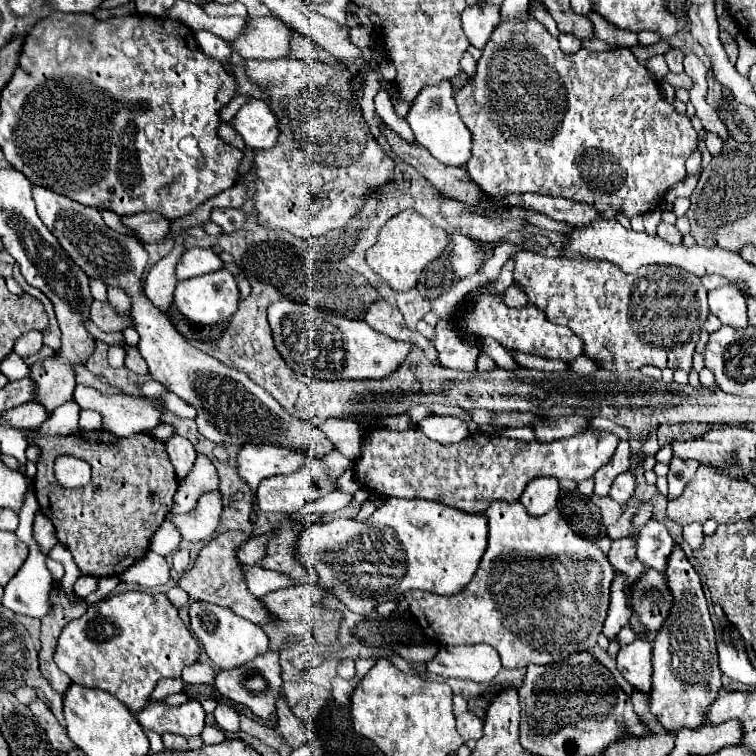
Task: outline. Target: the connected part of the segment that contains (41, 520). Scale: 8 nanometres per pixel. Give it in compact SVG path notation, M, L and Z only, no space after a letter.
M36 512L34 518L34 538L38 540L40 548L44 548L44 554L48 554L48 550L58 542L54 536L54 526L48 518L44 518L44 514Z

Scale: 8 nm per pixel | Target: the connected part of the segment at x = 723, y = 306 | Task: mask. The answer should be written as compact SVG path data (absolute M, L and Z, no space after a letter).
M720 286L716 290L708 292L708 306L710 312L722 322L730 324L734 328L746 328L748 326L748 314L746 314L746 298L742 292L732 286Z

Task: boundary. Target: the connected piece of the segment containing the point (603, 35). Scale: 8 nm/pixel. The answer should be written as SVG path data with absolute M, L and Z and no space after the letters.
M590 12L588 14L588 20L594 24L594 38L596 40L602 40L602 42L612 44L612 46L626 46L626 48L638 44L634 32L620 30L620 28L614 28L614 26L604 24L602 18L600 18L600 14L596 14L596 12Z

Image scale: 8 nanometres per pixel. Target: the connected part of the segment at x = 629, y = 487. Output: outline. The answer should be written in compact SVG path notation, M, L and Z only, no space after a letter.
M624 472L614 480L612 490L610 490L610 498L616 500L618 504L626 504L634 496L634 486L636 486L634 476L630 472Z

